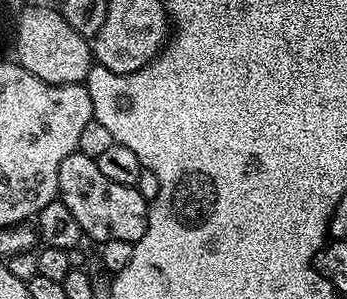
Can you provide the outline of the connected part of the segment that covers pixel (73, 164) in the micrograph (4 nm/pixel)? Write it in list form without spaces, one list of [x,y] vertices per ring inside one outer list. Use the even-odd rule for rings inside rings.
[[[76,150],[73,154],[63,157],[63,165],[59,165],[57,193],[61,203],[67,205],[68,211],[74,215],[75,221],[79,221],[82,236],[86,240],[94,239],[94,244],[100,245],[107,241],[127,241],[134,244],[139,241],[139,237],[143,237],[143,233],[147,233],[147,221],[149,220],[147,200],[137,192],[136,187],[118,185],[108,177],[103,177],[103,173],[99,173],[97,160],[87,157],[82,151]]]

